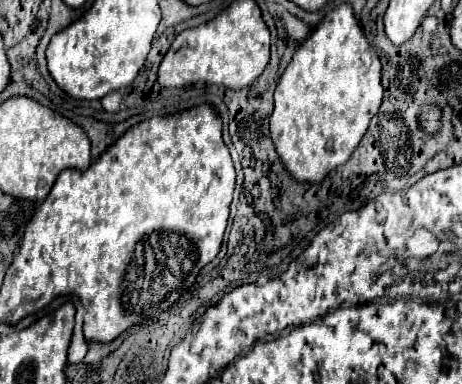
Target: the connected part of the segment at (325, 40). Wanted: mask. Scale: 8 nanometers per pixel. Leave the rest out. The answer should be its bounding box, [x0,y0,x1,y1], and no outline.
[269,4,381,184]

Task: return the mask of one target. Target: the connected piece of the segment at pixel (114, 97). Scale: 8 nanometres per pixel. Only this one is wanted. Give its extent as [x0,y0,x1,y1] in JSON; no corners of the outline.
[101,92,121,112]

